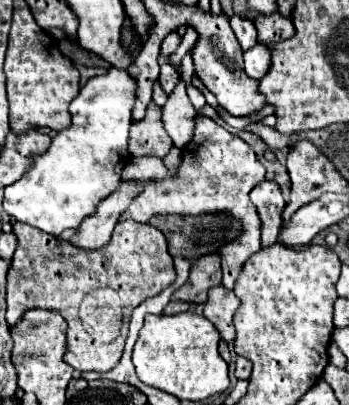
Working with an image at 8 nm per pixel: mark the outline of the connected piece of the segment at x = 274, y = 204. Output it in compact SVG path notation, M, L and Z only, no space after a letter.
M264 180L258 186L254 186L250 192L250 200L258 208L258 216L262 222L262 226L260 226L262 248L268 248L278 240L278 234L282 228L282 210L286 206L286 202L282 198L278 184L270 182L270 180Z

